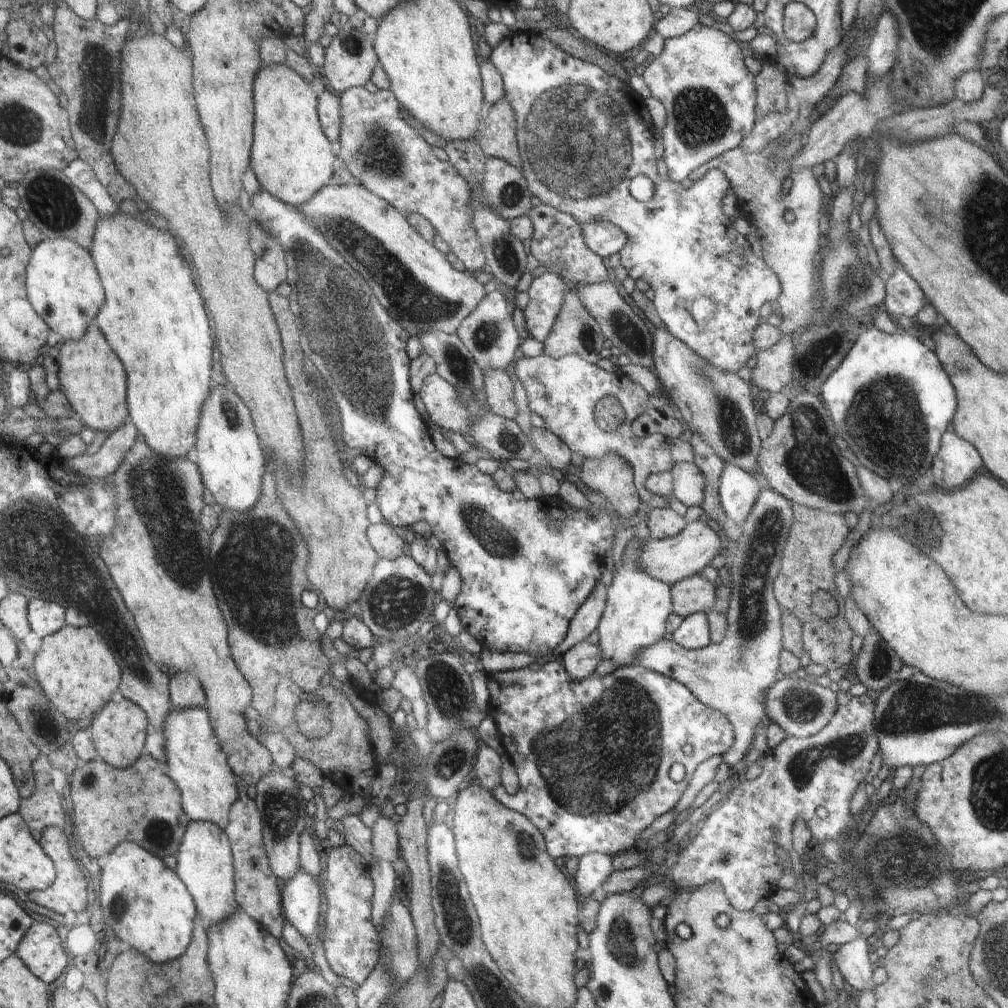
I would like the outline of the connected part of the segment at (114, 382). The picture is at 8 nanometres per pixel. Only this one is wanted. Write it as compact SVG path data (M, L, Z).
M94 324L90 326L90 334L86 334L86 338L78 342L62 341L57 354L60 359L63 392L85 427L108 431L112 435L126 425L130 419L128 372L104 332Z

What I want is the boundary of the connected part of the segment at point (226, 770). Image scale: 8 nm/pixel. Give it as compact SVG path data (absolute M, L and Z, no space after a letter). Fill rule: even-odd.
M208 707L173 710L166 722L166 738L170 776L184 792L184 806L191 821L214 822L222 830L227 830L238 798L237 781Z

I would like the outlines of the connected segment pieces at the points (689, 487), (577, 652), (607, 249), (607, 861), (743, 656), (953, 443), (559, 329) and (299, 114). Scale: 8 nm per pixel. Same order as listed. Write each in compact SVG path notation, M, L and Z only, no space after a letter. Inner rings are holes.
M678 462L674 464L672 490L676 499L686 507L704 504L707 480L704 472L695 463Z
M585 641L572 646L564 655L562 662L570 678L586 680L592 677L602 660L602 650L597 643Z
M602 221L581 226L586 246L600 258L608 258L612 254L620 254L626 246L626 234L618 226Z
M588 853L581 858L579 871L573 876L583 898L592 893L614 874L613 858L603 853Z
M773 489L761 490L757 504L749 514L747 520L743 523L742 536L736 546L736 556L728 564L731 573L730 584L732 592L729 601L727 613L728 630L722 642L713 641L709 646L698 650L686 650L680 644L676 644L671 638L667 637L658 645L643 649L637 658L636 665L656 671L665 675L667 678L676 679L684 687L688 687L705 706L712 708L724 714L730 723L733 724L733 731L736 733L736 740L729 753L723 755L724 764L728 765L730 774L725 789L734 788L742 780L752 780L758 776L758 770L754 774L754 766L750 768L744 766L744 758L750 751L750 744L754 738L754 728L758 718L762 716L762 702L765 702L766 693L776 683L776 674L778 674L778 664L780 664L780 652L782 652L782 614L780 602L776 598L776 592L773 591L773 583L781 567L781 559L785 549L786 541L789 537L789 531L792 529L792 504L784 496L777 494Z
M950 431L942 437L941 452L936 454L933 470L930 472L931 482L936 488L940 488L940 492L950 492L952 488L960 488L962 484L972 480L980 466L982 460L976 447L960 438L956 432Z
M574 290L570 291L565 298L565 305L562 306L556 324L553 326L552 333L543 343L544 353L552 356L552 358L561 358L574 354L582 357L587 362L597 364L600 360L602 342L604 342L604 336L602 336L601 324L586 310L580 296L575 294Z
M285 64L263 66L258 74L258 90L254 90L254 106L258 106L258 126L254 126L254 166L252 172L262 188L274 198L300 208L326 186L334 184L334 171L339 170L338 145L328 142L318 115L318 90Z

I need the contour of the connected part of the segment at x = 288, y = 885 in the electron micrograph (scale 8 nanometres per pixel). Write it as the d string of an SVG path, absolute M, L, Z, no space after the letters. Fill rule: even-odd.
M302 870L296 872L288 882L281 884L281 904L283 910L283 916L285 920L288 920L300 935L307 941L311 942L310 938L306 936L312 936L316 932L316 926L318 926L318 916L320 916L320 902L322 900L322 894L320 894L320 888L318 888L318 882L314 880L313 876Z

